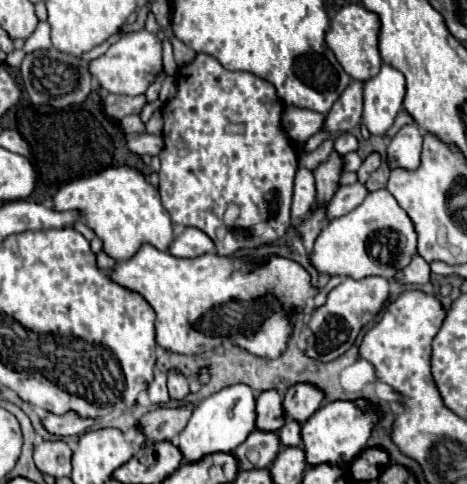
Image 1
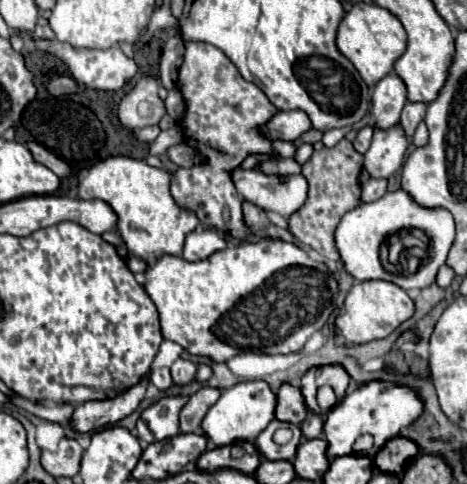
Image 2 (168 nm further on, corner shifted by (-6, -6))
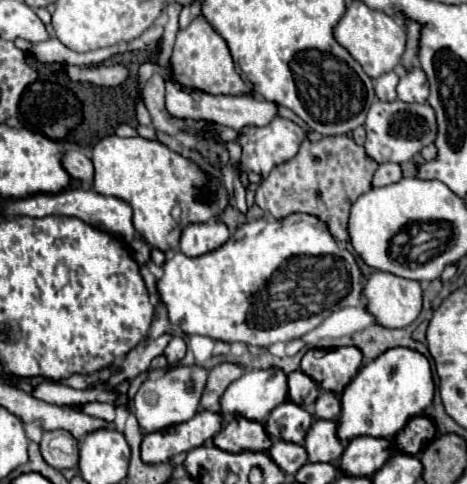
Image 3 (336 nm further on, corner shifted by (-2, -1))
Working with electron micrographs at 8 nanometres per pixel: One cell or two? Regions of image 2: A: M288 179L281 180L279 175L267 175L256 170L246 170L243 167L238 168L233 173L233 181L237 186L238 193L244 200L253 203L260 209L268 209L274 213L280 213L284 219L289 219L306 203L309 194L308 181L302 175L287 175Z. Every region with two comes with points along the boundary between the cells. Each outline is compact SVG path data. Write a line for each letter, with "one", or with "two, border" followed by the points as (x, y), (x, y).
A: one

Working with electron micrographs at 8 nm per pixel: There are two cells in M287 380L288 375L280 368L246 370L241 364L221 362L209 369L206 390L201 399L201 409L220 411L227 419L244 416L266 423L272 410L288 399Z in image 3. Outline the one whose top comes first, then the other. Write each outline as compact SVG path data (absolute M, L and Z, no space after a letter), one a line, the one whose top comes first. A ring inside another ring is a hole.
M221 362L209 369L205 393L201 399L201 409L220 411L221 398L228 386L247 372L244 366L231 362Z
M252 368L234 380L220 402L220 413L225 417L244 416L244 418L266 423L268 416L277 406L288 399L288 375L280 368Z

